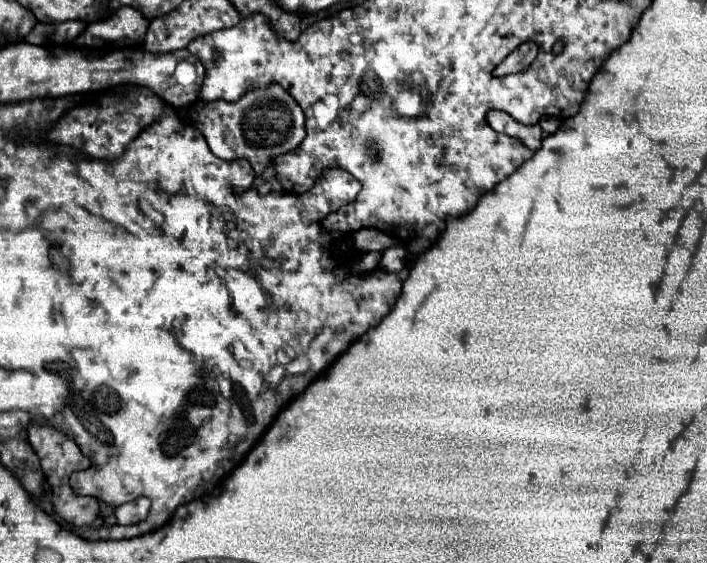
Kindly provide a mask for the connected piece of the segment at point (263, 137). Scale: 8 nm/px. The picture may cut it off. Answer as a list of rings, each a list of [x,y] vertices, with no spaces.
[[[269,86],[267,90],[251,90],[237,104],[231,102],[203,102],[197,100],[187,108],[189,122],[205,136],[211,152],[223,160],[245,158],[257,174],[271,162],[275,154],[293,150],[305,138],[305,116],[299,104],[281,88]]]

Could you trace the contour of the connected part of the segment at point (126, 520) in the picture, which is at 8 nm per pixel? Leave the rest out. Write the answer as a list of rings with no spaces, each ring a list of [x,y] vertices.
[[[147,496],[139,498],[139,500],[133,500],[133,502],[127,502],[127,504],[119,506],[119,508],[115,508],[117,522],[119,524],[137,524],[137,522],[147,518],[149,506],[151,506],[151,500]]]

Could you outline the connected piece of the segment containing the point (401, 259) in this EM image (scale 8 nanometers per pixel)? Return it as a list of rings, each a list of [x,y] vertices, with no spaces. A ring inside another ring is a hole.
[[[389,248],[383,252],[383,258],[379,262],[379,268],[387,272],[399,272],[405,268],[405,250],[403,248]]]

